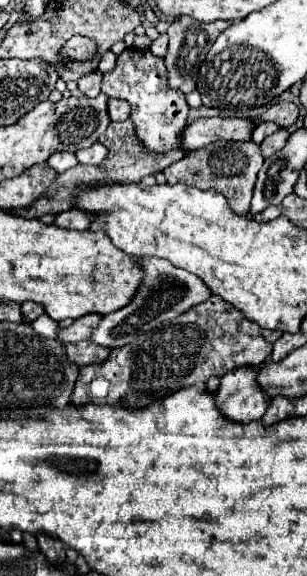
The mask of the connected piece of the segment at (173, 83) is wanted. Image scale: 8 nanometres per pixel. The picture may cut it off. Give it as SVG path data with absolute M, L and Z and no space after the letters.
M178 17L170 29L168 29L168 37L170 37L170 45L168 45L168 53L164 57L166 69L168 69L168 87L170 89L178 89L184 95L188 95L190 91L196 89L196 79L198 79L198 69L204 61L204 57L208 55L208 49L212 47L212 43L216 41L216 37L228 29L234 21L212 21L212 23L202 23L196 21L192 17Z

